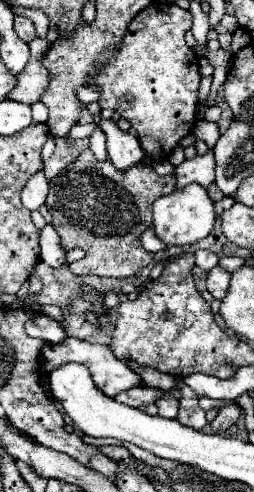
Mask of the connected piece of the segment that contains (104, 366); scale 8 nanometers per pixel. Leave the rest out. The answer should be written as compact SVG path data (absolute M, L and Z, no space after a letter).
M66 338L62 344L56 344L56 346L50 346L46 344L42 354L42 368L46 372L50 372L54 366L60 366L60 364L66 364L66 362L78 362L78 364L84 364L88 370L90 370L90 376L96 384L96 388L106 394L106 396L114 396L118 392L124 392L124 390L130 390L132 386L140 386L140 376L130 370L114 352L110 346L104 346L104 344L90 344L86 340L78 340L78 338Z

